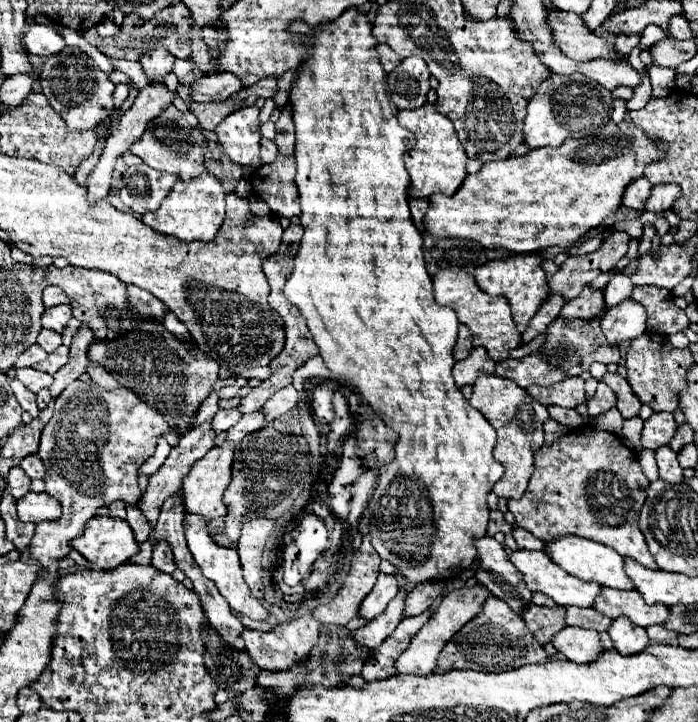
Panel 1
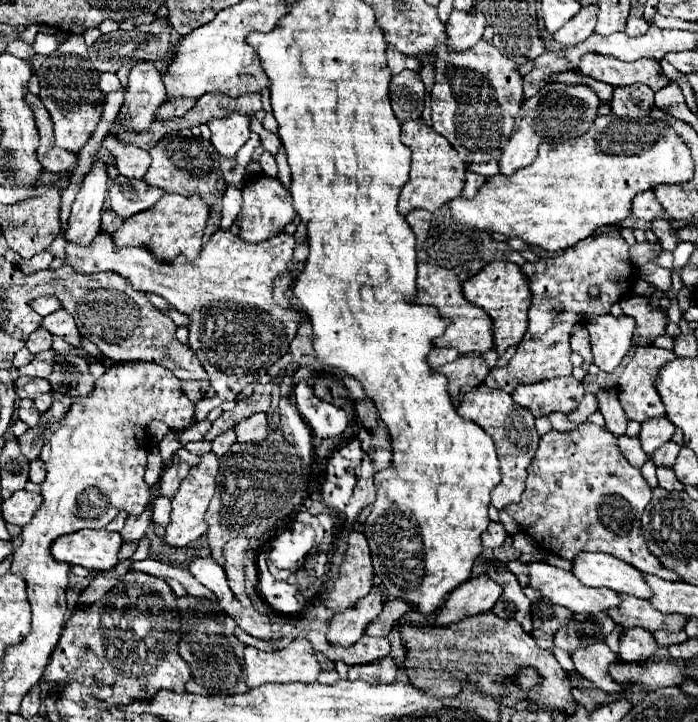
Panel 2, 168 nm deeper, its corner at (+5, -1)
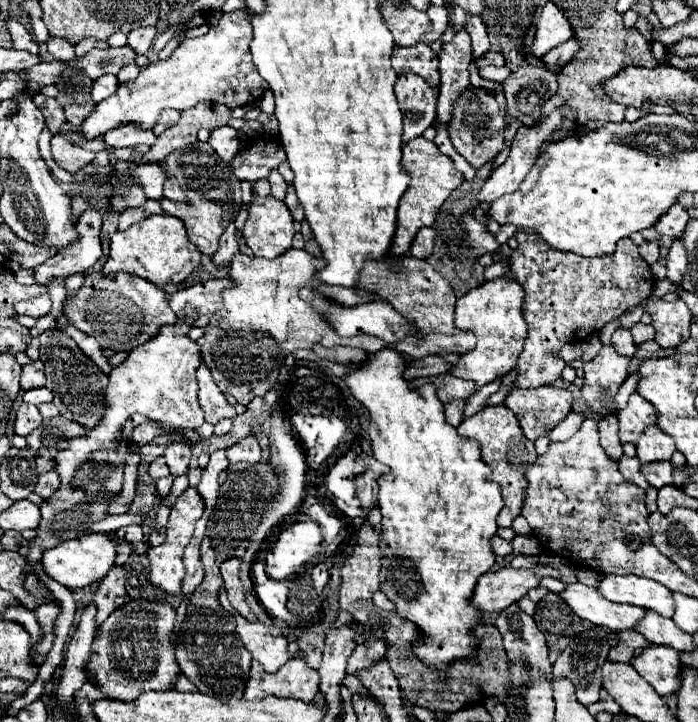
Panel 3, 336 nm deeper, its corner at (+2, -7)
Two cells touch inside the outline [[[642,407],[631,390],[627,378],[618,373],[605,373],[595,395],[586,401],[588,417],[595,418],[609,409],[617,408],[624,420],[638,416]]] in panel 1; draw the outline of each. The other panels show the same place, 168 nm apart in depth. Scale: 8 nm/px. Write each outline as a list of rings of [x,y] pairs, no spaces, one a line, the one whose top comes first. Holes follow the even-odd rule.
[[[605,373],[603,375],[603,383],[611,388],[612,393],[616,395],[616,408],[621,413],[624,420],[638,416],[642,407],[637,397],[631,390],[627,378],[618,373]]]
[[[599,381],[595,395],[586,401],[588,417],[595,418],[609,409],[616,408],[616,395],[605,383]]]

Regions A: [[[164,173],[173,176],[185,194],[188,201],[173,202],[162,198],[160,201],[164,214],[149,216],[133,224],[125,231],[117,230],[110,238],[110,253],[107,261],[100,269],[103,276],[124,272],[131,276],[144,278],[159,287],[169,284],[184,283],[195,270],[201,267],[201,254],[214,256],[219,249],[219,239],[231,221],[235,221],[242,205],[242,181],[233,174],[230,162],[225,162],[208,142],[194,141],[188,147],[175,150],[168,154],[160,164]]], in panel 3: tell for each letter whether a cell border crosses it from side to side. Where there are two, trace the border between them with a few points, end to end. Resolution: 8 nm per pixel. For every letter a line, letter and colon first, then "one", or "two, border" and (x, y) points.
A: two, border (164, 213), (175, 215), (182, 222), (186, 236), (201, 253)

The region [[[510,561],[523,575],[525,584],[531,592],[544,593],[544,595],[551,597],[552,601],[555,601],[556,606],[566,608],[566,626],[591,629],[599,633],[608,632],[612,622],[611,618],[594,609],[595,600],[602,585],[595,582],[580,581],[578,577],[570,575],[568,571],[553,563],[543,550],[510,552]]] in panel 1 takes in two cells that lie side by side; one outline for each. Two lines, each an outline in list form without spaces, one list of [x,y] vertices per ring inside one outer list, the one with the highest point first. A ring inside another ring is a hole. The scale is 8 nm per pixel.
[[[518,550],[510,552],[510,561],[517,571],[523,575],[525,584],[531,592],[544,593],[555,601],[556,606],[567,608],[594,608],[596,597],[601,591],[602,585],[595,582],[580,581],[578,577],[570,575],[568,571],[553,563],[552,559],[545,555],[544,551]]]
[[[566,608],[566,626],[581,627],[595,630],[599,633],[608,632],[611,618],[599,613],[594,608]]]

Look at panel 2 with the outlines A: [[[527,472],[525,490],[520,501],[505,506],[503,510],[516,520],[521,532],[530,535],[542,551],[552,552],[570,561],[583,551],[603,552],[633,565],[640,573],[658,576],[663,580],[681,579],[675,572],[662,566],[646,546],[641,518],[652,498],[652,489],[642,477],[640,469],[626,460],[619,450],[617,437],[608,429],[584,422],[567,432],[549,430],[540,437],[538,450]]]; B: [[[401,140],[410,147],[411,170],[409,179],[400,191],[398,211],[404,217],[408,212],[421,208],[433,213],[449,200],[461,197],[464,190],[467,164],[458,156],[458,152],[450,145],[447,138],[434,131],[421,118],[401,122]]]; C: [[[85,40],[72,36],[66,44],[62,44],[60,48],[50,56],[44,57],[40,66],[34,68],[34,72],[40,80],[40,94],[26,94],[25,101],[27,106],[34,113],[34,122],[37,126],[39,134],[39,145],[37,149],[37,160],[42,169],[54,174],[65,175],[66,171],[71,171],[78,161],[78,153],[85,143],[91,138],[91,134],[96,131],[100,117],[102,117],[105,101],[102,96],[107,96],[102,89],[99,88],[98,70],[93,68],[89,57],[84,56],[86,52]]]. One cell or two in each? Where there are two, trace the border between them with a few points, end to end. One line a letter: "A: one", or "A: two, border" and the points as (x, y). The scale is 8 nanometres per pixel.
A: one
B: one
C: two, border (37, 96), (50, 116), (54, 142), (59, 147), (77, 153)

